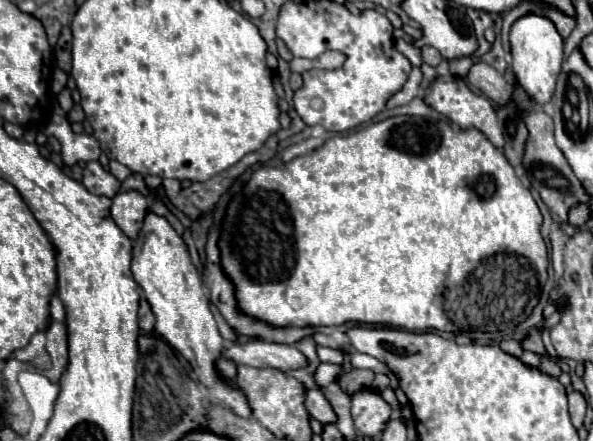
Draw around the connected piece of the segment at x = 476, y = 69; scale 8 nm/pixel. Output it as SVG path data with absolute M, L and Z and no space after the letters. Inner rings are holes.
M483 62L471 66L469 74L465 76L465 82L475 86L487 98L491 98L499 104L505 104L511 96L511 90L513 90L513 86L509 82L505 82L505 76L501 72L497 72L493 66L483 64Z

